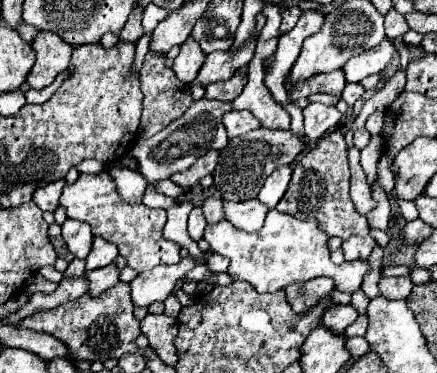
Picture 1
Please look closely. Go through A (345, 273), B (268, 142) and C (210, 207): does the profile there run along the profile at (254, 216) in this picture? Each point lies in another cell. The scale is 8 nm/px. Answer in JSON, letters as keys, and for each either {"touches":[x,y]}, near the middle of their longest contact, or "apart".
{"A":{"touches":[248,231]},"B":{"touches":[240,201]},"C":{"touches":[224,210]}}

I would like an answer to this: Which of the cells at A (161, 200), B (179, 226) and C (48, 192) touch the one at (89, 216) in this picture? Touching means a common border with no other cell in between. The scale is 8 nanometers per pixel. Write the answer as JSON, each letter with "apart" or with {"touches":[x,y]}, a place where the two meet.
{"A":{"touches":[153,207]},"B":{"touches":[166,236]},"C":{"touches":[60,194]}}

